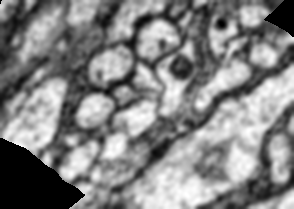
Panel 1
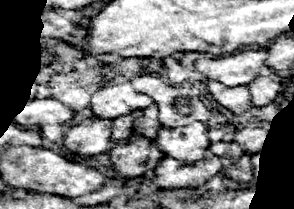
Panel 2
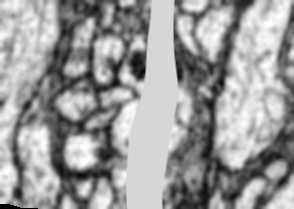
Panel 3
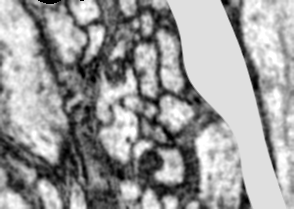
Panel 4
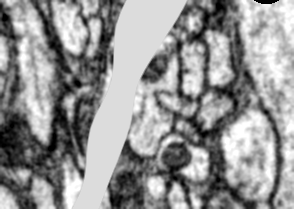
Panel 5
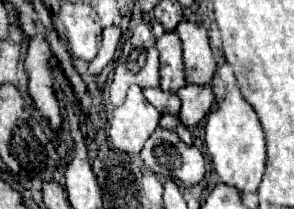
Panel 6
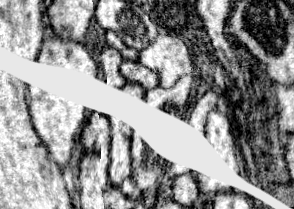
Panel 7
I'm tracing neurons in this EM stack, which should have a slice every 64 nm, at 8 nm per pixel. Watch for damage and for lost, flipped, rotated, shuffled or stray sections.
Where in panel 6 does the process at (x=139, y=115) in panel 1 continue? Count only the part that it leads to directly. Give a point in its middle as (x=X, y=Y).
(x=132, y=124)

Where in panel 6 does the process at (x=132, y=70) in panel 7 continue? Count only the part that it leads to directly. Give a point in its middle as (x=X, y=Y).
(x=169, y=104)

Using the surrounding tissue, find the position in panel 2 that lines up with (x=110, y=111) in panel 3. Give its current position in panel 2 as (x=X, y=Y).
(x=133, y=119)

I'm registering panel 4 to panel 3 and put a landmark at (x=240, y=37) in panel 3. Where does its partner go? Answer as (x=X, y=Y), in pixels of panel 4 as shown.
(x=40, y=43)

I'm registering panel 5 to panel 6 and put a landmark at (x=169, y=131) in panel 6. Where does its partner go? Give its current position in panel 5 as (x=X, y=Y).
(x=181, y=134)

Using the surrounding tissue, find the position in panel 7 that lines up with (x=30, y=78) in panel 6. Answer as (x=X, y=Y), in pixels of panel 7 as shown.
(x=269, y=98)

